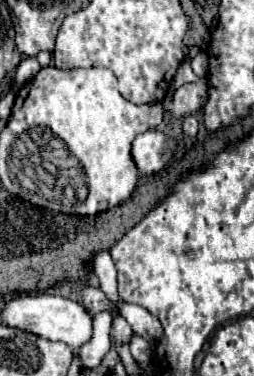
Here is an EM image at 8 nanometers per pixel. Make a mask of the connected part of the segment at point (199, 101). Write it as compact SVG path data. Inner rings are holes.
M203 79L195 83L185 83L175 91L171 103L165 105L165 109L169 109L173 117L187 117L199 111L207 103L207 97L207 83Z

